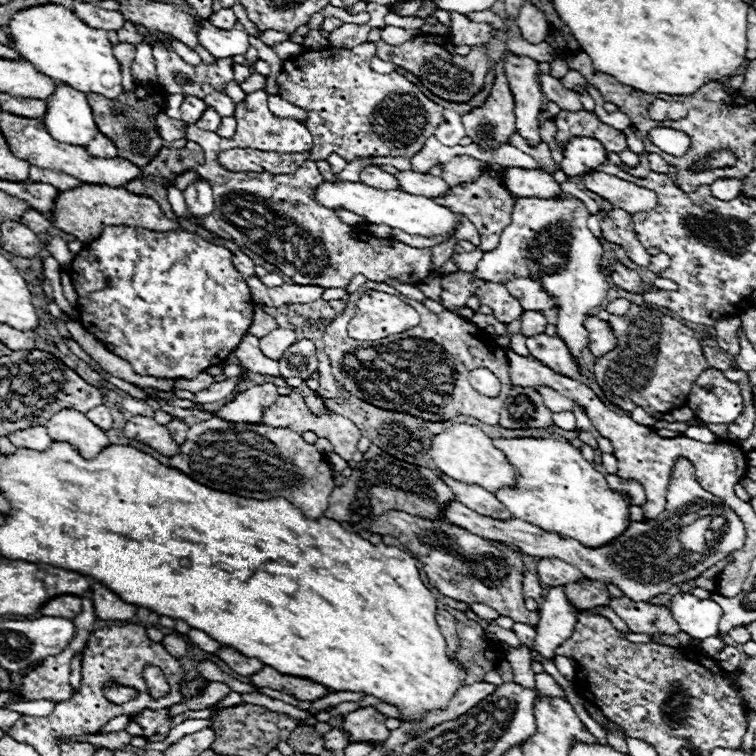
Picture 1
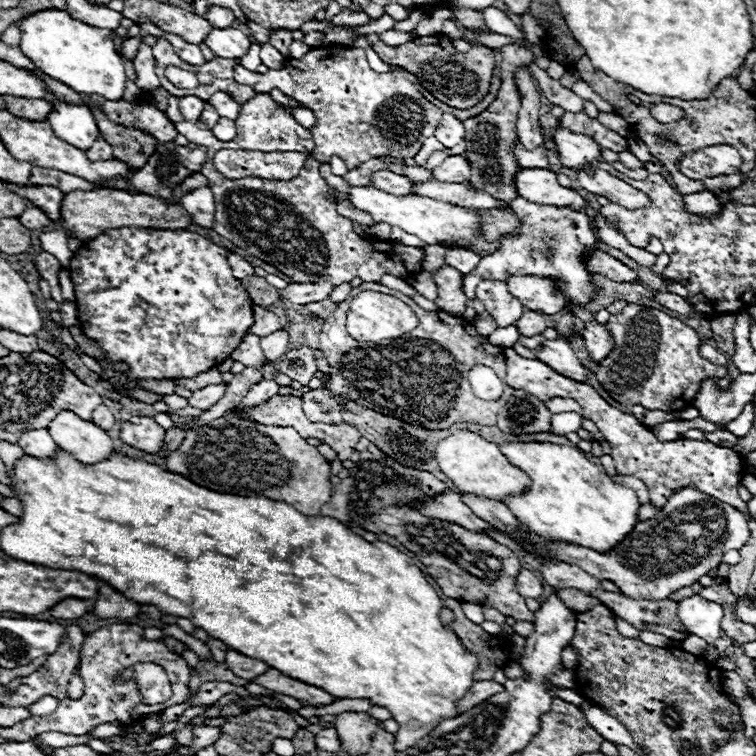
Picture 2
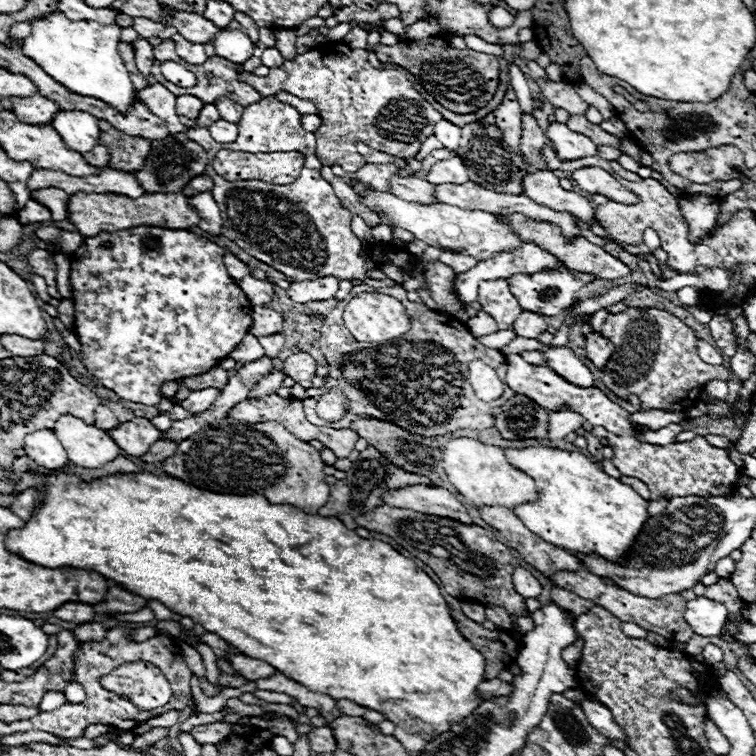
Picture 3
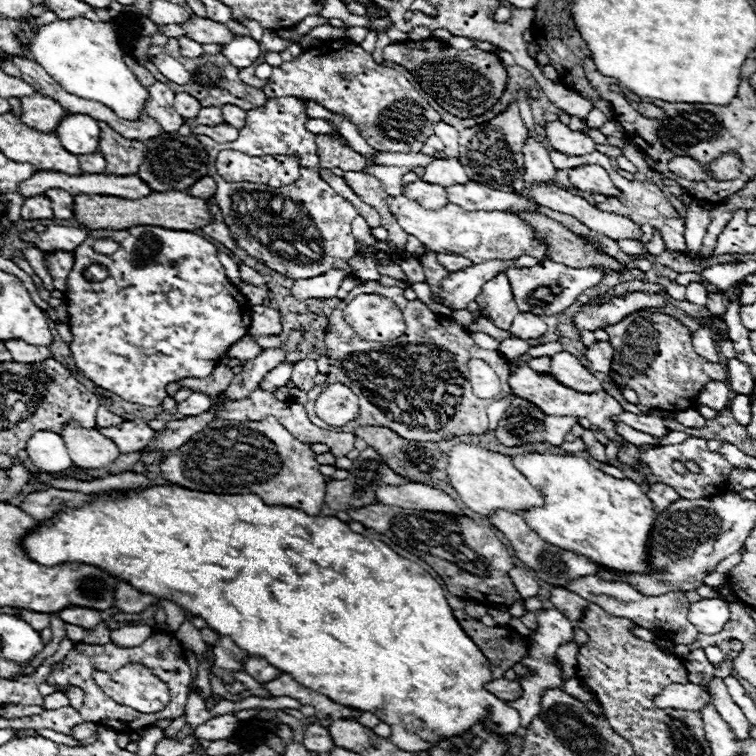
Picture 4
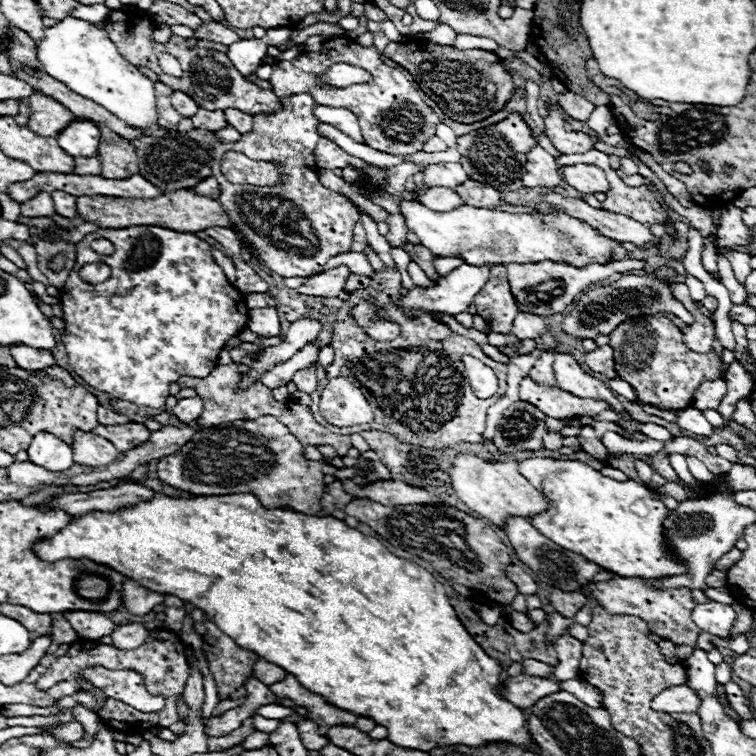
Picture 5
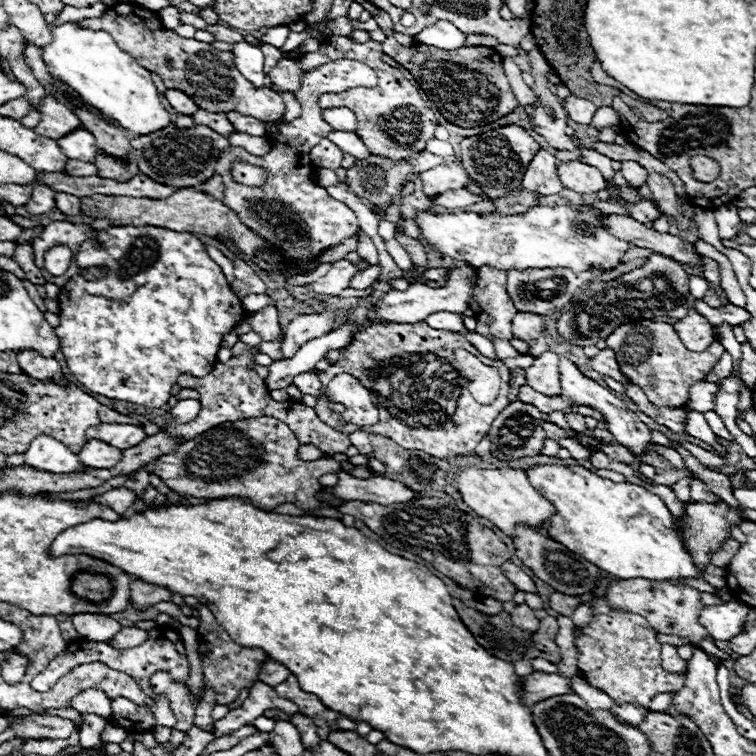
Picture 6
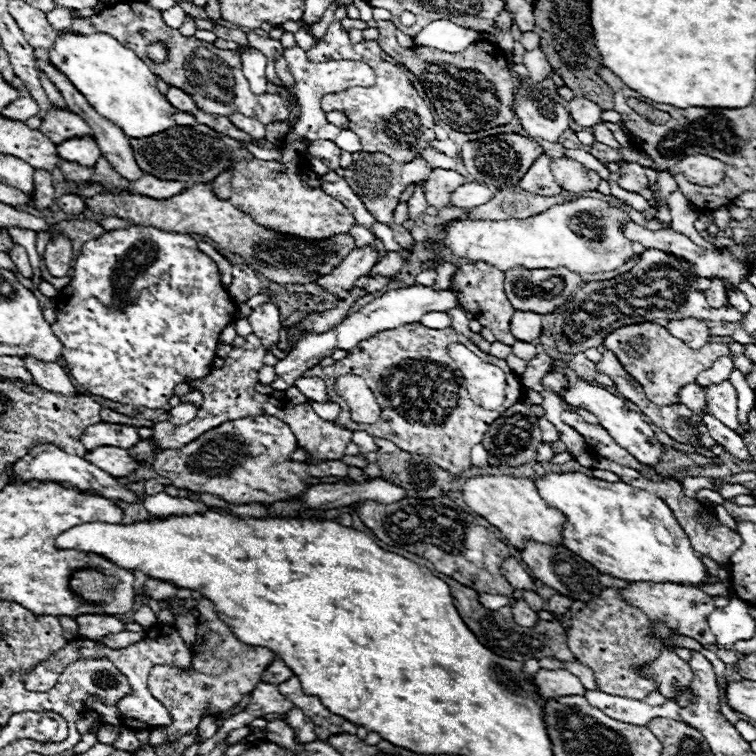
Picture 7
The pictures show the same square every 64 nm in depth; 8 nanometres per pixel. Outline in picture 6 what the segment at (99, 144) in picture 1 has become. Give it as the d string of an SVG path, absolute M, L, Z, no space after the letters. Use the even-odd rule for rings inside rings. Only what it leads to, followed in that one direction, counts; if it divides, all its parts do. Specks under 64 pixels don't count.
M70 160L64 168L66 174L74 174L74 176L90 176L90 174L98 174L98 168L90 162L80 162L80 160Z

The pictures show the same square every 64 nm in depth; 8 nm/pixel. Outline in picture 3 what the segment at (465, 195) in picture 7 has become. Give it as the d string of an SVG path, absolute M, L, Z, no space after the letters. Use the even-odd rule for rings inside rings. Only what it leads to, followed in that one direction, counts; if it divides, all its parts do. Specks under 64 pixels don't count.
M394 176L390 182L390 188L394 194L398 194L400 198L406 200L414 200L414 202L438 202L438 198L434 196L434 186L422 178L400 178Z

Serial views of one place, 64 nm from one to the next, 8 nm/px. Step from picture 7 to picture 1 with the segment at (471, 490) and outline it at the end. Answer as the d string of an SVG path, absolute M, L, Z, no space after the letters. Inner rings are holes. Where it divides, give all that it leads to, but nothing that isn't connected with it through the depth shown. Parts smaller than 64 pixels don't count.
M468 424L450 426L448 430L444 430L442 434L438 434L432 440L430 456L436 462L438 470L444 472L446 476L450 476L458 482L470 482L470 484L482 486L484 490L490 490L492 494L504 486L510 486L510 488L516 486L518 470L514 470L514 466L510 466L506 456L476 426L468 426Z

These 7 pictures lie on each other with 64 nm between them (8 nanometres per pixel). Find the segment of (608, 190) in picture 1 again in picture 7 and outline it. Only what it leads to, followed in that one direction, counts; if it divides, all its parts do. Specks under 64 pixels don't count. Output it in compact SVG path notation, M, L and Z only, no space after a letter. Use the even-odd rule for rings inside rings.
M552 158L550 162L554 180L562 190L568 192L588 192L588 190L598 190L600 176L594 170L584 168L580 162L570 160L570 158Z

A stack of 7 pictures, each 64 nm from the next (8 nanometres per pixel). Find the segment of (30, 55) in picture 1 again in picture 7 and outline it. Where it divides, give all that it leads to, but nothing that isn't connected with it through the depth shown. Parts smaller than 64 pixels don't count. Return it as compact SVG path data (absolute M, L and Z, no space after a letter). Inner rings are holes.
M60 32L48 58L62 74L70 78L78 92L84 94L86 102L112 124L120 126L128 138L148 138L160 134L170 126L176 126L174 114L178 112L164 94L156 88L156 74L128 48L124 48L110 34L98 32L90 36L78 36Z

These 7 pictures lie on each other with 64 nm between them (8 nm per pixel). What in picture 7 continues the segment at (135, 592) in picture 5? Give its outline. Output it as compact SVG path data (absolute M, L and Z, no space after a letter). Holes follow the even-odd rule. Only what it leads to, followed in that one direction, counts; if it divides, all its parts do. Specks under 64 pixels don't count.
M148 578L146 580L146 594L154 600L164 600L164 598L172 598L178 592L178 586L164 582L164 580L156 580L156 578Z

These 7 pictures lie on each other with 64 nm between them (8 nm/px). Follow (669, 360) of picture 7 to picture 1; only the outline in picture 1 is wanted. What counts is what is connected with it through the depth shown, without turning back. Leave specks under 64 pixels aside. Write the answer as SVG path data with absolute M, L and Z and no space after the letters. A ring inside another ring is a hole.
M632 304L624 316L610 316L608 322L618 338L618 346L598 358L592 368L606 398L628 412L634 406L642 406L648 414L686 406L694 378L710 368L694 330L654 308L636 304Z

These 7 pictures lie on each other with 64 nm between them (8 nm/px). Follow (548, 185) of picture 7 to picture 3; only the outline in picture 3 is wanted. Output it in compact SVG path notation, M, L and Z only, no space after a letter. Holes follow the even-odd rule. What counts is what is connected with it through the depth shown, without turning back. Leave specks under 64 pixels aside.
M522 116L522 142L520 142L520 152L526 160L526 164L530 166L528 172L534 170L550 170L544 156L542 156L542 148L546 146L546 136L540 130L540 126L536 124L534 116Z

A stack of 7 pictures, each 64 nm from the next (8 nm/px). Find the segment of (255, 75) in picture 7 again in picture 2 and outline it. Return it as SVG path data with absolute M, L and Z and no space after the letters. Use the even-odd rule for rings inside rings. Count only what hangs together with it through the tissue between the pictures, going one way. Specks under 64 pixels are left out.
M214 28L208 34L206 44L214 52L214 56L228 59L243 57L251 46L249 37L242 30L238 30L238 28L224 28L224 30Z

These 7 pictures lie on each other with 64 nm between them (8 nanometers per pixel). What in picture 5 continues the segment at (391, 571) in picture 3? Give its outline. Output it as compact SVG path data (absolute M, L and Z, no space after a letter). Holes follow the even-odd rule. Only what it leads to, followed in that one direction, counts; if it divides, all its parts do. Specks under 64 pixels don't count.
M158 492L150 502L140 502L136 506L124 508L120 512L102 512L94 510L88 512L80 518L74 518L66 528L62 528L58 534L54 534L50 540L44 540L34 546L38 558L46 562L58 562L62 558L92 558L98 564L106 564L112 570L118 570L126 578L136 580L142 586L148 586L150 590L166 592L172 596L178 596L184 602L192 602L196 608L206 612L214 624L234 638L238 646L246 650L254 650L262 658L274 662L276 666L282 666L290 674L306 686L306 690L314 690L316 694L322 694L326 702L332 706L338 706L340 710L364 716L374 720L378 726L384 726L388 730L388 740L394 742L396 746L408 748L408 750L420 750L420 752L430 752L432 748L446 748L446 746L470 746L470 748L480 748L490 742L508 742L516 746L526 746L534 748L536 744L530 736L526 716L520 708L516 708L512 702L502 698L498 686L502 684L500 672L502 664L494 662L476 642L470 638L462 622L458 620L454 608L450 606L450 600L446 596L444 586L422 566L394 556L388 548L384 548L376 538L364 536L362 532L348 528L342 520L332 518L332 516L306 516L300 512L290 512L290 510L266 510L260 506L258 498L252 494L232 494L226 498L202 498L202 496L190 496L190 498L168 498L166 494Z

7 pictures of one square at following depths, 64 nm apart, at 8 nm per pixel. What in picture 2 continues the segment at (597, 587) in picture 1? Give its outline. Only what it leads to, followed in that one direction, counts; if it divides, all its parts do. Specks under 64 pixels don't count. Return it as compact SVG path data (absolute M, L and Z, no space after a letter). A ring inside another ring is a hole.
M562 588L562 590L556 590L556 594L558 594L558 598L560 598L566 606L570 606L570 610L574 610L576 614L578 614L578 610L590 610L590 606L600 604L596 598L586 596L586 594L582 594L582 592L574 590L574 588Z

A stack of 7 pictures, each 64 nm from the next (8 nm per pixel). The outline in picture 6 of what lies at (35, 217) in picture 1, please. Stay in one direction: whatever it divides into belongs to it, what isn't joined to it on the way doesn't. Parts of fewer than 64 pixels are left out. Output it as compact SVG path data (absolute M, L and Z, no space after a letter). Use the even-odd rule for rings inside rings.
M36 184L32 190L32 198L26 204L26 210L30 214L46 214L54 208L54 204L56 204L54 202L54 190L50 190L44 184Z

